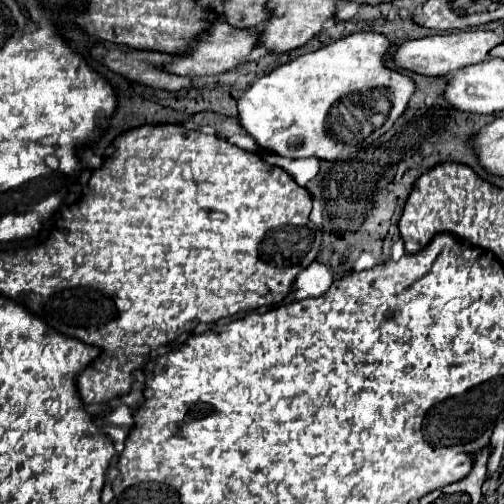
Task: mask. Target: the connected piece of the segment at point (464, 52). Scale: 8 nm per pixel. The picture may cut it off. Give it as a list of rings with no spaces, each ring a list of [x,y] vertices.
[[[465,30],[465,32],[451,32],[451,34],[433,34],[419,40],[409,40],[399,44],[393,54],[393,62],[397,70],[409,70],[415,74],[425,76],[447,76],[459,68],[469,64],[479,64],[487,58],[489,50],[501,42],[503,34],[495,34],[489,30]]]

